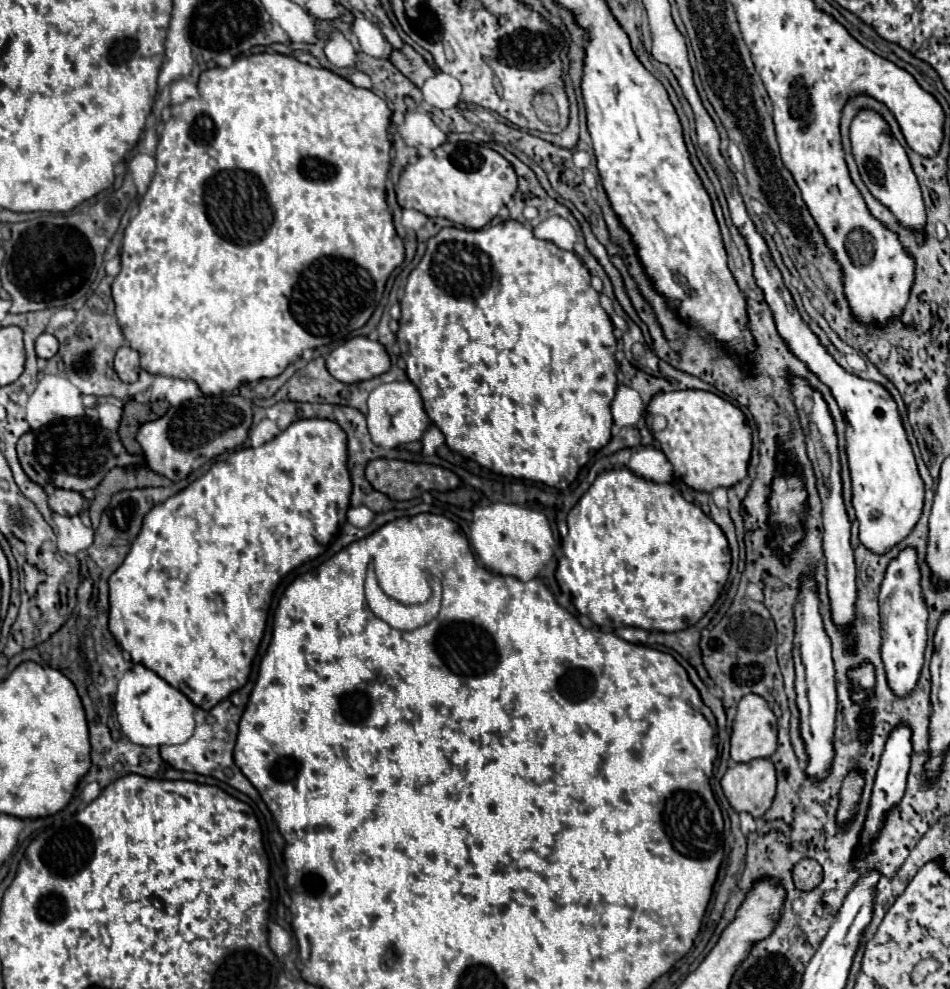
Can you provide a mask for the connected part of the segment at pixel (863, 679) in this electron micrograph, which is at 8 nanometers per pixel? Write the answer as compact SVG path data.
M862 665L854 671L850 671L848 675L850 675L852 683L856 683L860 687L860 691L852 699L864 701L868 695L872 695L872 691L874 691L874 669L870 665Z

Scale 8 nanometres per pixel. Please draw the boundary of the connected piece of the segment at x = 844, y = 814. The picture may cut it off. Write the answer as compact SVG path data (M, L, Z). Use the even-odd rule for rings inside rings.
M850 773L844 779L842 791L840 791L840 809L838 809L838 821L848 821L854 815L856 803L860 799L860 791L864 787L864 777L858 773Z

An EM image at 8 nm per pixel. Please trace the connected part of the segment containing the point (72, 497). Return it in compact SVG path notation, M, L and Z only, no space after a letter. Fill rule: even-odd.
M56 489L48 497L48 505L58 515L78 515L82 511L82 507L84 507L84 497L80 493L76 493L76 491Z

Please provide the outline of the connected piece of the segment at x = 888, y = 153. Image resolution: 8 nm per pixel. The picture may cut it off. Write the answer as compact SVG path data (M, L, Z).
M860 111L850 125L852 153L860 169L860 177L870 193L898 219L902 227L914 231L918 237L924 237L926 231L926 209L920 191L920 183L914 175L914 169L908 161L904 147L892 137L886 121L874 111Z

